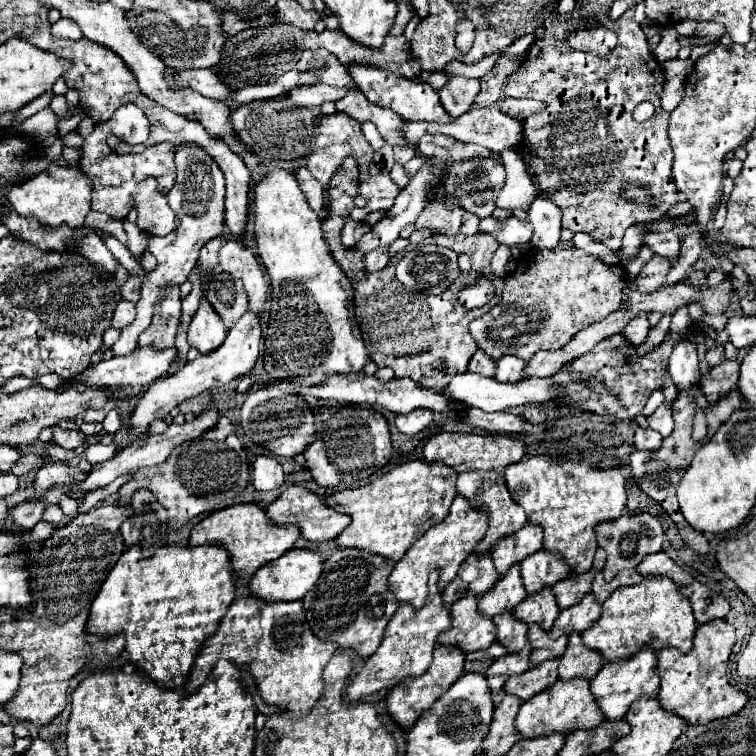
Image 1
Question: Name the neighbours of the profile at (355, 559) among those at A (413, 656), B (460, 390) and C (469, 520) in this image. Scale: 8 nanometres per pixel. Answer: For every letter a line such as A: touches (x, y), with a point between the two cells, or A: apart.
A: touches (384, 631)
B: apart
C: touches (389, 585)

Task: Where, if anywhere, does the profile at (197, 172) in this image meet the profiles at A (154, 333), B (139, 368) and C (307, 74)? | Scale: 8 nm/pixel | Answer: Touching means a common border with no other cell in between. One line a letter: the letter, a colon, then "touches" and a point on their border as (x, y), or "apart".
A: touches (153, 313)
B: touches (124, 355)
C: apart

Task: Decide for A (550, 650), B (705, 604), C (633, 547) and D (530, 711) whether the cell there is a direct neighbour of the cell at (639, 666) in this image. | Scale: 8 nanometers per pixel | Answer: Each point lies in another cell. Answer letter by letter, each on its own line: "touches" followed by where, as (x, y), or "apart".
A: apart
B: apart
C: apart
D: touches (596, 700)

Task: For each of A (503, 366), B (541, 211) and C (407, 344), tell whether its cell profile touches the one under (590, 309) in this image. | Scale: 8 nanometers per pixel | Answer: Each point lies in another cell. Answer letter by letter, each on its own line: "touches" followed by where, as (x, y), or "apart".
A: touches (512, 355)
B: touches (548, 248)
C: touches (470, 331)

